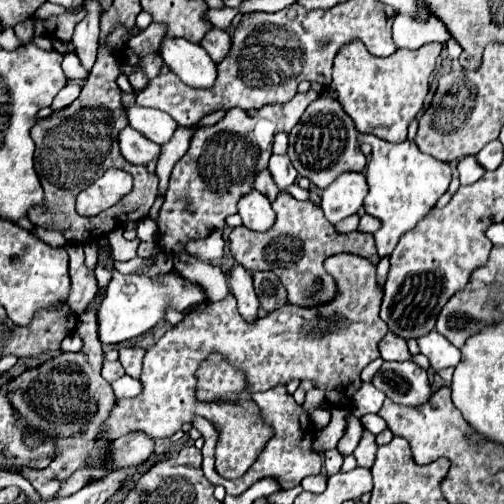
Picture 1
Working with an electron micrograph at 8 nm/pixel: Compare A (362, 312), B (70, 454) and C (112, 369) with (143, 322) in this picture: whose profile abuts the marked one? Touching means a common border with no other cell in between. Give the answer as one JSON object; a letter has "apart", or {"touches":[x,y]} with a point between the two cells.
{"A":{"touches":[197,307]},"B":{"touches":[97,319]},"C":"apart"}

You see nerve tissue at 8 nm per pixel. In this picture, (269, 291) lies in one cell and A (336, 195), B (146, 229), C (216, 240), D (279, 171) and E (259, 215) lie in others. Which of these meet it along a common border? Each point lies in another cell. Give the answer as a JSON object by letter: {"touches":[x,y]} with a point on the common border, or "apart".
{"A":"apart","B":"apart","C":"apart","D":"apart","E":"apart"}

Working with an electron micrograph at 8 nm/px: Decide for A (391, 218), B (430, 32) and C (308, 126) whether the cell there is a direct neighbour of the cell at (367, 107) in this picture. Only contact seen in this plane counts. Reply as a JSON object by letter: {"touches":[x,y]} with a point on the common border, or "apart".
{"A":{"touches":[382,138]},"B":{"touches":[422,45]},"C":{"touches":[347,115]}}

